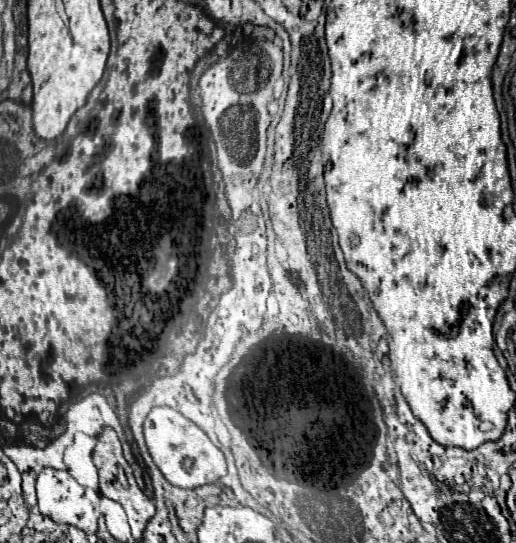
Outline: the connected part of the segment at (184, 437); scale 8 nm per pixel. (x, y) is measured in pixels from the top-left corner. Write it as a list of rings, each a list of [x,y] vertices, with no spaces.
[[[168,406],[150,410],[144,420],[144,438],[154,464],[174,486],[196,488],[196,484],[212,482],[212,476],[226,474],[226,460],[220,448],[216,448],[194,422],[186,420],[182,414]]]

